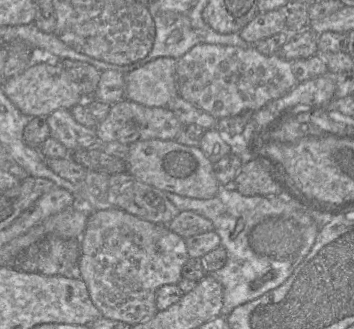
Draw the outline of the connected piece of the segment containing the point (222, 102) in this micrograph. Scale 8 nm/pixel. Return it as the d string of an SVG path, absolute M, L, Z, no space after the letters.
M200 43L177 60L176 85L179 96L203 109L216 119L232 117L244 112L255 112L268 102L288 93L298 84L293 74L292 61L280 54L264 55L255 46L247 48L231 45Z

